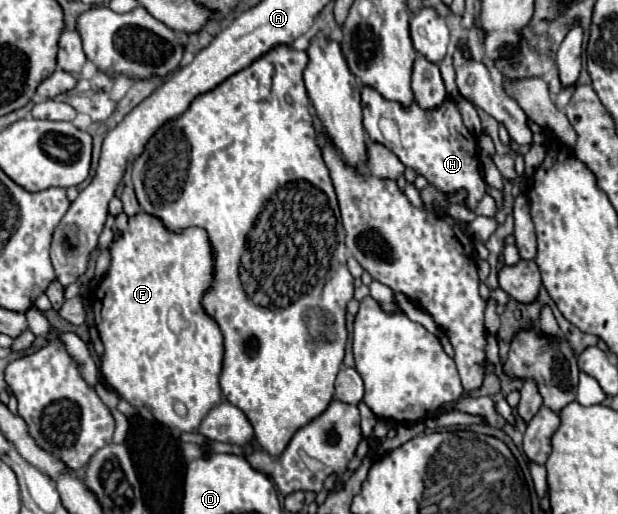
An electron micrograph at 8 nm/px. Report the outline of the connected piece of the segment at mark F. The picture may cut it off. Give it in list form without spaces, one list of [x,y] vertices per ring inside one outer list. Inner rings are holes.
[[[139,212],[129,218],[127,230],[113,238],[109,252],[111,266],[93,290],[93,294],[103,294],[97,314],[97,330],[105,346],[101,358],[103,380],[123,400],[137,408],[147,408],[159,422],[181,432],[195,432],[205,414],[223,398],[219,388],[223,336],[215,318],[201,304],[215,278],[215,256],[209,234],[197,226],[173,232],[157,216]],[[173,310],[179,310],[179,318],[171,318]]]

